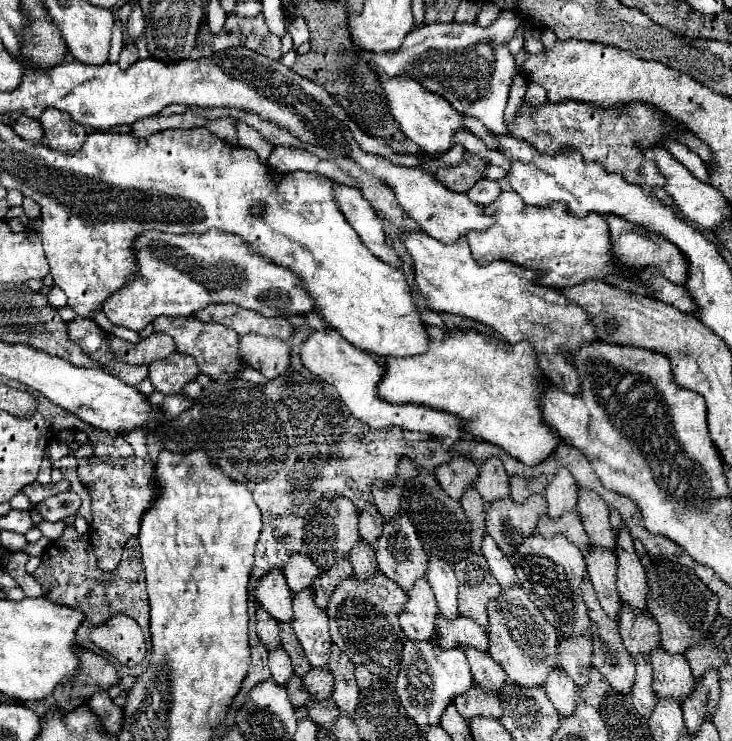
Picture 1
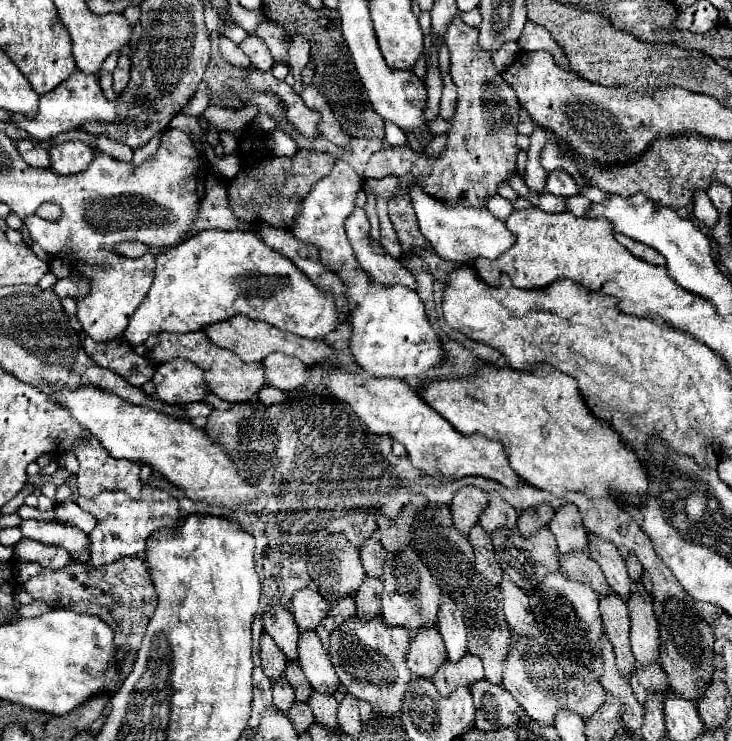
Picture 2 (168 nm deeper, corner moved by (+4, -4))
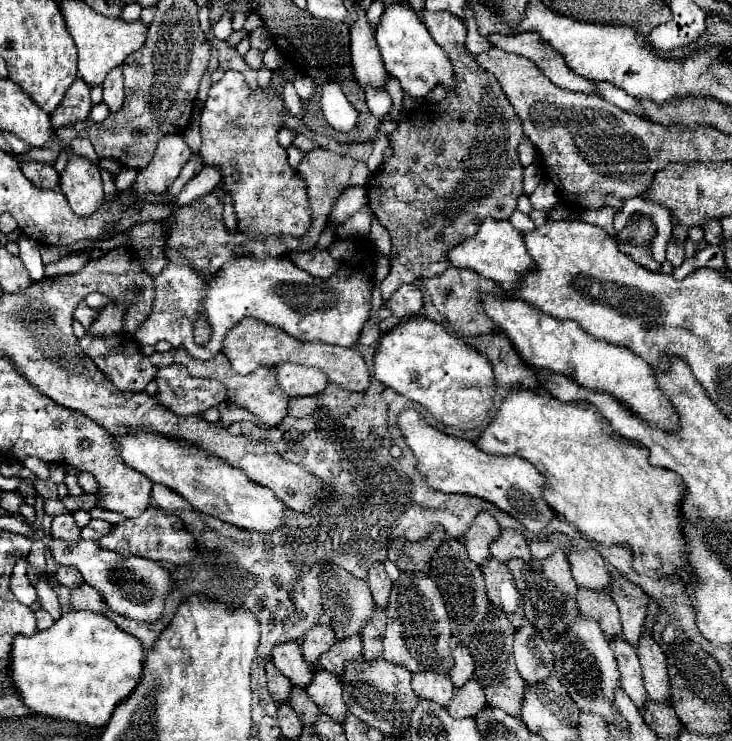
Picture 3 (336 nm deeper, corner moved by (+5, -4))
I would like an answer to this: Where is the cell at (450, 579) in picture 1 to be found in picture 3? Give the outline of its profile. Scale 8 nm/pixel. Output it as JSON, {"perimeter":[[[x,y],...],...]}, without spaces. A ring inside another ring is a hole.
{"perimeter":[[[460,642],[454,644],[452,656],[454,656],[456,664],[450,672],[450,680],[452,680],[454,688],[462,688],[474,676],[474,662],[472,662],[472,656],[470,656],[468,648],[464,648],[464,644],[460,644]]]}

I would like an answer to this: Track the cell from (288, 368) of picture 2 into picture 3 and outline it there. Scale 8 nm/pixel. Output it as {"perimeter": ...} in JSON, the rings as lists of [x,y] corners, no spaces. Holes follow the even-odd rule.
{"perimeter":[[[280,364],[276,366],[280,388],[288,396],[316,396],[322,394],[328,386],[328,376],[316,368],[298,366],[298,364]]]}

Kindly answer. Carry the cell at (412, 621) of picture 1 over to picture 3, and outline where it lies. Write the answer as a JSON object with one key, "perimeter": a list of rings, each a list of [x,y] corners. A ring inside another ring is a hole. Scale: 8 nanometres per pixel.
{"perimeter":[[[416,672],[412,676],[412,688],[416,696],[424,700],[432,700],[440,704],[442,708],[448,708],[452,696],[454,696],[454,686],[448,676],[440,676],[436,672]]]}

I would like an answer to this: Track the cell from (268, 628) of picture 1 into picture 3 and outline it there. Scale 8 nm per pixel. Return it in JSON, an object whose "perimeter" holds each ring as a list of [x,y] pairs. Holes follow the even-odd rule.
{"perimeter":[[[272,662],[266,664],[266,678],[268,678],[268,692],[274,698],[274,702],[276,704],[288,702],[292,684],[290,684],[290,680]]]}

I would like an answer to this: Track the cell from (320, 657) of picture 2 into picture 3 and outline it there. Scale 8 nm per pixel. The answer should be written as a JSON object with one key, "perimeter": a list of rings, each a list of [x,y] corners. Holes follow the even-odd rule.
{"perimeter":[[[316,670],[314,680],[306,688],[306,692],[312,696],[312,700],[324,714],[328,714],[334,722],[344,724],[348,708],[342,700],[342,684],[336,676],[332,676],[330,672]]]}

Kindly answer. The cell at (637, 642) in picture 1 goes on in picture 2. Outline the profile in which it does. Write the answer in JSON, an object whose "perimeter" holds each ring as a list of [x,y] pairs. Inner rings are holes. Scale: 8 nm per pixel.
{"perimeter":[[[653,662],[647,666],[637,666],[629,676],[629,684],[633,686],[633,692],[641,704],[645,702],[645,696],[649,692],[657,692],[659,696],[663,696],[665,690],[669,690],[665,670],[661,668],[659,662]]]}

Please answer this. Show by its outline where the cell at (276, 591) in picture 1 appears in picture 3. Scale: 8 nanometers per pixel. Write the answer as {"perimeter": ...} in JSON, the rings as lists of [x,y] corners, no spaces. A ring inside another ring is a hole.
{"perimeter":[[[294,642],[276,646],[272,654],[272,662],[292,682],[292,686],[308,688],[308,684],[312,682],[312,666],[304,660],[300,646]]]}

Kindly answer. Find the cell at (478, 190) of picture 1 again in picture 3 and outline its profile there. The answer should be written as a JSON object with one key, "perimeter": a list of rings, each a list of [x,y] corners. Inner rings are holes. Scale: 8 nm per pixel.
{"perimeter":[[[520,210],[514,212],[514,216],[510,218],[510,222],[512,222],[512,226],[514,226],[516,230],[520,230],[520,232],[532,232],[532,230],[536,228],[534,222],[532,222],[526,214],[522,214]]]}

